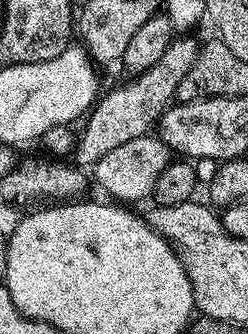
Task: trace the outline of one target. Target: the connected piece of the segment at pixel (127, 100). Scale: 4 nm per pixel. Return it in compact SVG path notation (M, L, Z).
M191 40L172 41L161 62L157 62L157 66L145 70L145 74L134 77L132 82L127 82L131 84L125 85L124 88L115 89L104 100L102 97L90 109L83 133L81 131L78 133L73 154L74 163L79 166L84 166L83 164L93 166L98 160L105 158L109 150L117 150L117 146L123 145L124 142L133 142L133 138L148 135L159 117L175 100L177 86L181 86L181 78L185 78L189 66L193 66L196 51L197 44Z

